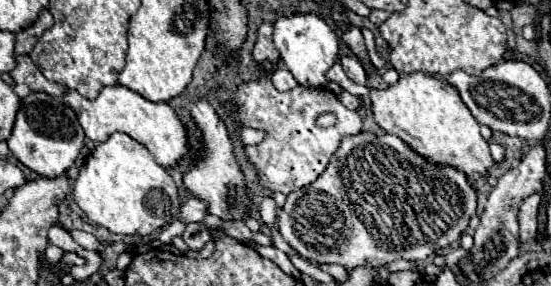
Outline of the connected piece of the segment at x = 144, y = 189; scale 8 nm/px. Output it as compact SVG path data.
M115 132L109 140L97 144L79 168L73 184L73 200L85 212L87 220L107 228L113 234L147 238L169 224L179 208L179 192L173 178L153 156L131 136Z

